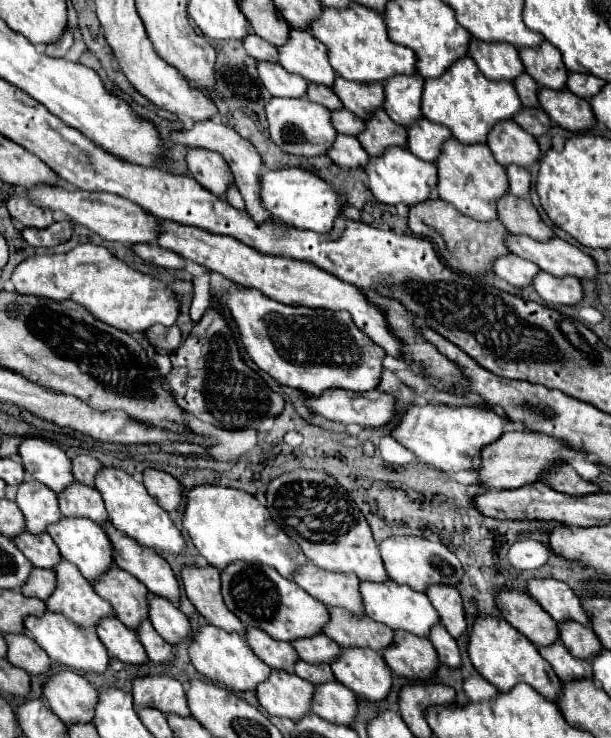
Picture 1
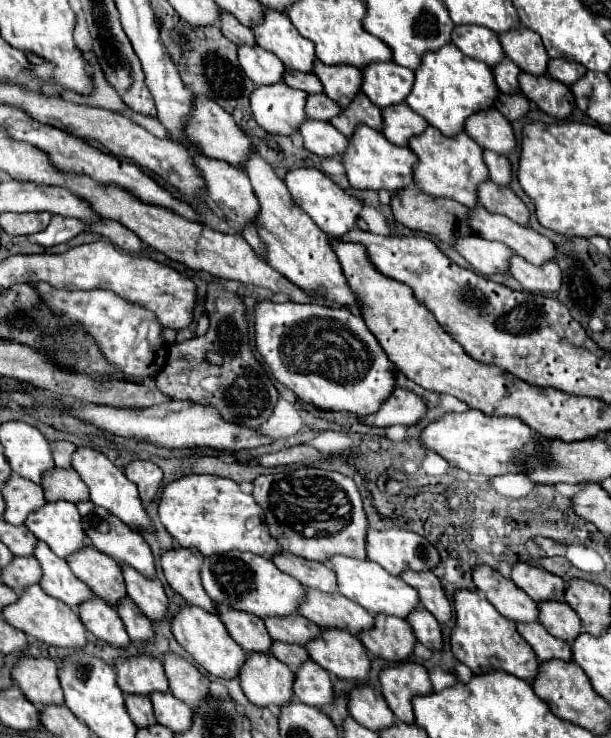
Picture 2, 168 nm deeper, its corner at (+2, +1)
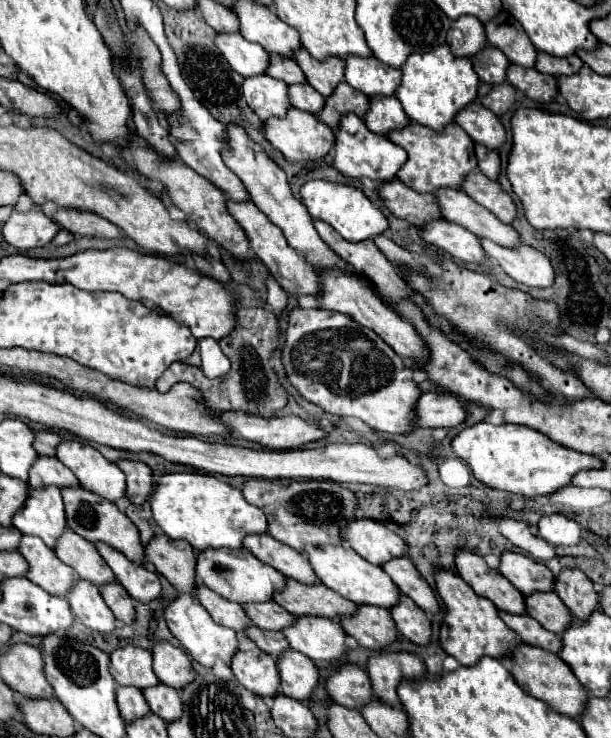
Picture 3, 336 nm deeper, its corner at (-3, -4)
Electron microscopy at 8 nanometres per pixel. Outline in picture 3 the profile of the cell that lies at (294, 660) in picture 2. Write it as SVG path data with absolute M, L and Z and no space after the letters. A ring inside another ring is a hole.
M249 626L245 630L245 634L247 634L247 638L251 642L257 644L257 648L261 648L263 652L267 652L269 656L273 656L273 654L279 656L283 650L289 648L289 644L287 644L287 640L285 640L285 636L281 632L263 632L261 628Z

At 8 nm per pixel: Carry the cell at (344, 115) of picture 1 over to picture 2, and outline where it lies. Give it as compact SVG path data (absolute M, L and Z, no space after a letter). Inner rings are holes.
M320 93L320 95L308 95L306 113L310 119L330 121L334 119L334 115L342 115L342 107L338 107L338 103L334 103L324 93Z

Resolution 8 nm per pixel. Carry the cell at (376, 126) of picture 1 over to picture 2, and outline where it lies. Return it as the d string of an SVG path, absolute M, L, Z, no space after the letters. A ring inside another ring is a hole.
M358 93L358 95L352 99L350 107L344 109L342 115L334 117L330 123L332 123L340 133L344 133L346 137L352 137L354 131L356 131L356 127L360 127L360 125L372 127L372 129L376 129L376 131L382 131L382 127L384 127L382 111L380 111L374 103L370 103L370 99L366 99L366 95L362 95L362 93Z

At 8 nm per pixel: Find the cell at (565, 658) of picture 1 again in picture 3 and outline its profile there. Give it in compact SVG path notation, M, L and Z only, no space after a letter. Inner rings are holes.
M499 610L501 620L519 636L521 642L539 646L547 652L559 652L561 650L561 638L553 632L547 632L537 620L533 620L527 614L509 614L505 610Z

